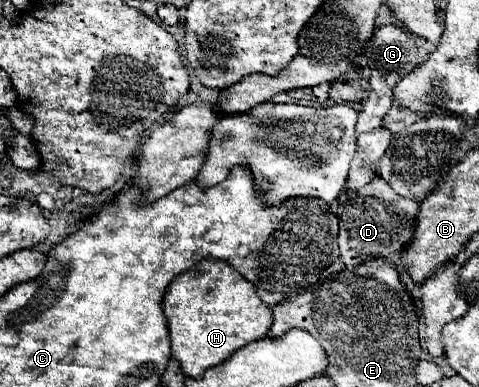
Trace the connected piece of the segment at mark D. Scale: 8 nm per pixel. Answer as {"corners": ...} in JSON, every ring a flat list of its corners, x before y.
{"corners":[[380,176,360,190,344,190,338,202,332,204,332,212,340,220,338,246,346,268,356,268,380,256,386,260,400,260,402,252,414,238,420,204,422,200,418,198,404,198,396,194]]}

